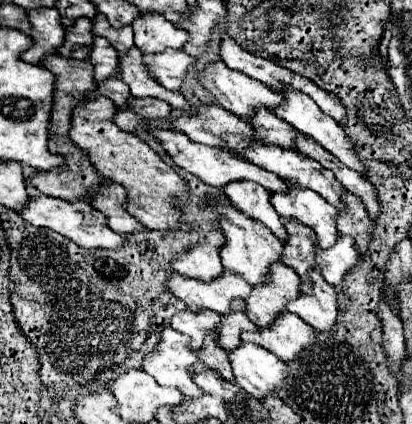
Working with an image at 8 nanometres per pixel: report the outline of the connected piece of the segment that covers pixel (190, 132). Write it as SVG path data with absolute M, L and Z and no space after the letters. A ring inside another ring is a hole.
M199 104L195 112L187 112L175 118L173 128L205 146L223 146L223 134L243 134L253 138L249 122L241 120L219 104Z

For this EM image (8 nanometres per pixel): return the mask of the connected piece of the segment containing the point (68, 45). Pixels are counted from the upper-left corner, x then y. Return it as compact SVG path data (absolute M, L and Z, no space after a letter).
M79 18L79 20L75 20L73 26L65 28L65 40L57 48L57 52L65 58L87 58L91 42L93 42L91 20Z

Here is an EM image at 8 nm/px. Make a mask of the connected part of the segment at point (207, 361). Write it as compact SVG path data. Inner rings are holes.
M207 334L205 342L203 342L203 348L197 352L199 356L199 366L201 368L211 368L219 374L219 376L229 382L234 382L234 376L231 366L229 366L229 360L227 360L227 352L223 348L217 346L217 336L215 334Z

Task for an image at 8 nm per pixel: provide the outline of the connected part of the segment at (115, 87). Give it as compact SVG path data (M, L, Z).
M113 76L113 78L103 80L101 84L97 84L95 94L89 92L87 96L89 96L89 98L93 98L93 96L107 96L109 100L113 100L113 104L115 104L117 108L125 108L125 106L127 106L127 98L131 96L131 92L129 92L129 88L123 84L123 80L119 80L117 76Z

